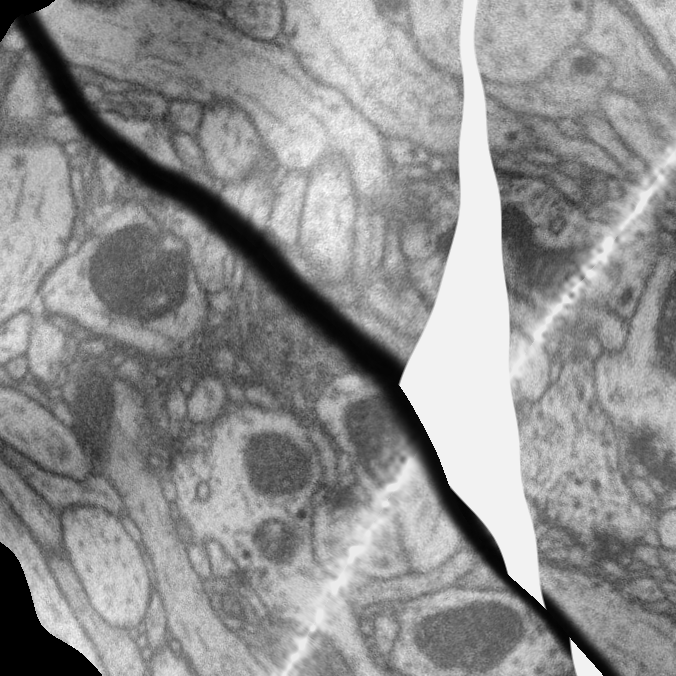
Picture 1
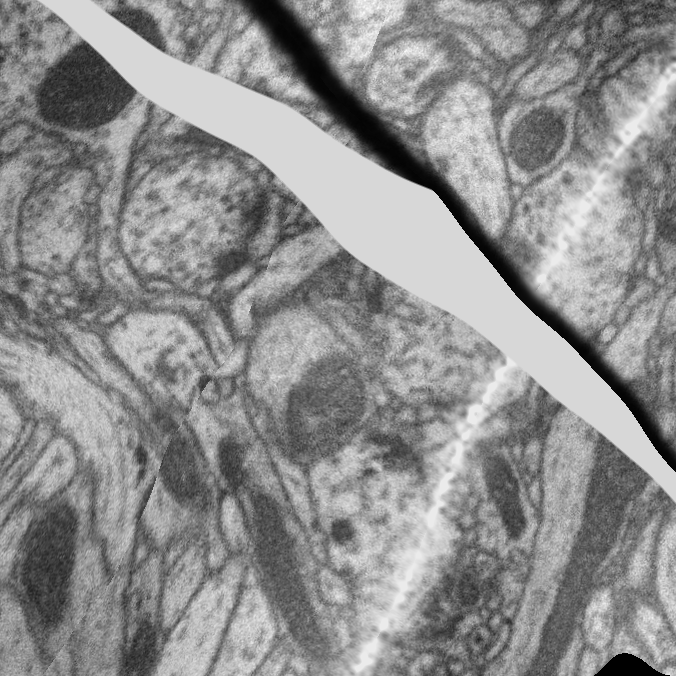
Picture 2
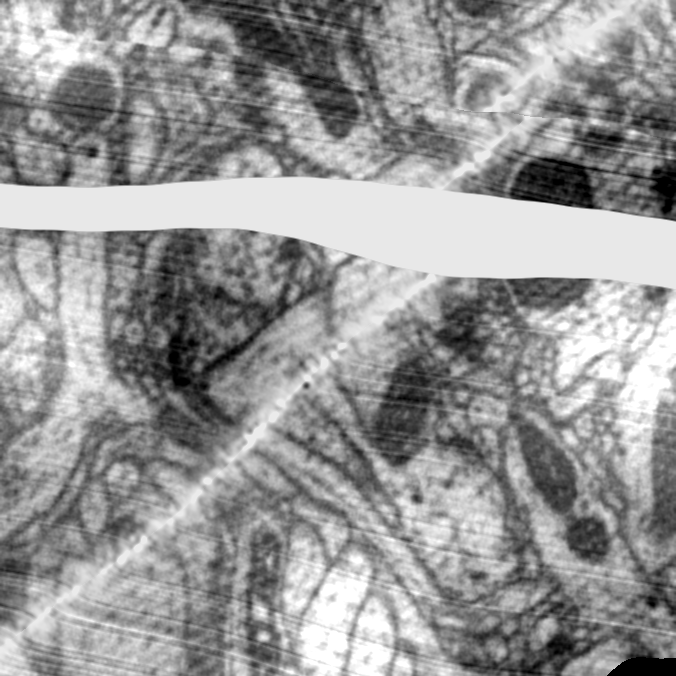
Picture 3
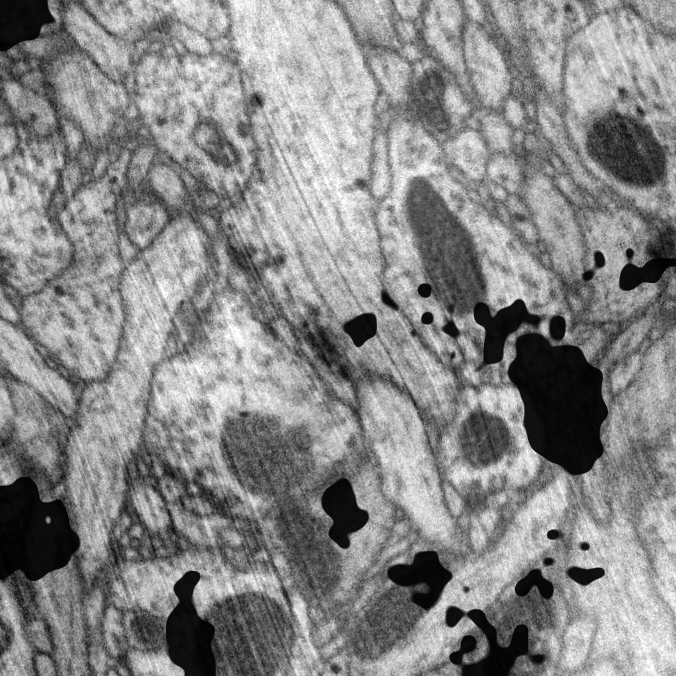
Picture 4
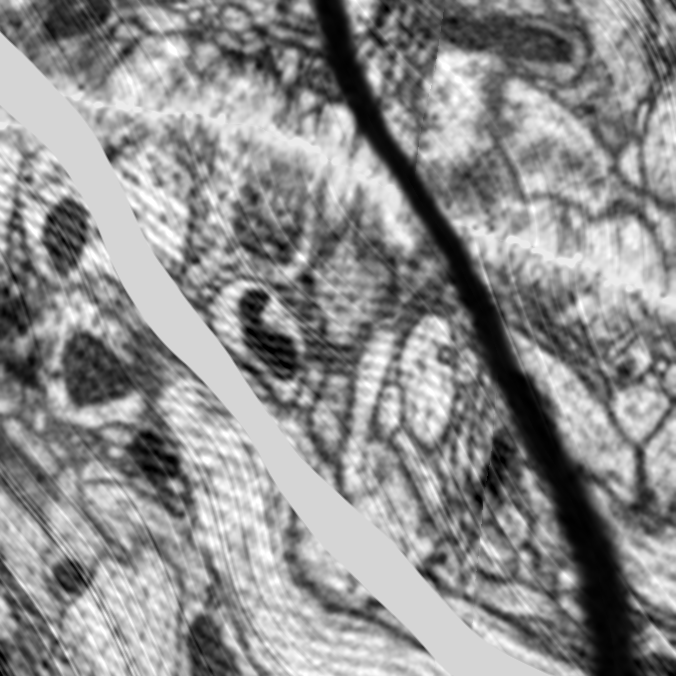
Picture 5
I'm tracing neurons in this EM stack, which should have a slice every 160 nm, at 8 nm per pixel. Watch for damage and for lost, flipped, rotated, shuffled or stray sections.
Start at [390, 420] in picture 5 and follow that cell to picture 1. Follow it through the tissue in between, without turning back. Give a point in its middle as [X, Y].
[282, 220]

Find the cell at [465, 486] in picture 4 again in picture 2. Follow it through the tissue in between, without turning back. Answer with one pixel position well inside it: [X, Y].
[167, 356]

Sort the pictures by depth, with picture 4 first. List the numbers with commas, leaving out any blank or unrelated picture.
4, 2, 3, 1, 5

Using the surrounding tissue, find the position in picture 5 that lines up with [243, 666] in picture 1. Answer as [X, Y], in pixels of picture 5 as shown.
[582, 5]

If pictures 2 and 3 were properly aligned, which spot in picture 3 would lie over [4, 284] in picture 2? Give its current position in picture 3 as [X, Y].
[70, 340]

